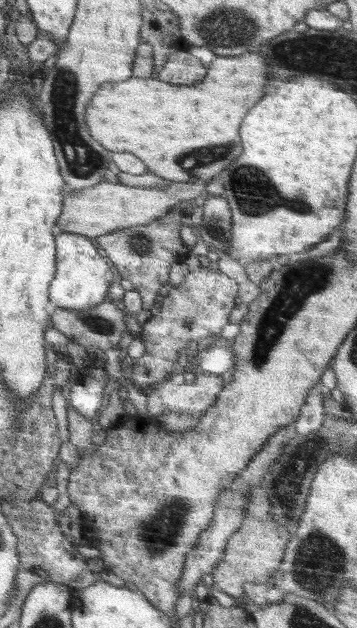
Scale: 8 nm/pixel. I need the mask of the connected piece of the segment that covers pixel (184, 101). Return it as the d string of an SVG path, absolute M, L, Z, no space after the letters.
M254 51L246 53L246 57L216 57L208 67L206 78L196 85L174 85L156 76L105 83L88 105L90 111L86 111L86 123L90 123L89 134L94 135L94 139L98 139L98 143L102 143L108 151L128 151L136 155L144 161L149 171L171 182L187 182L190 177L200 177L208 183L242 153L242 143L238 137L240 123L248 113L248 107L252 107L268 87L266 67L270 65L264 65L258 51Z

